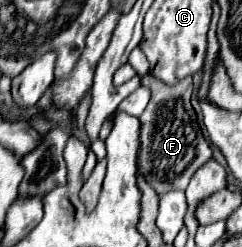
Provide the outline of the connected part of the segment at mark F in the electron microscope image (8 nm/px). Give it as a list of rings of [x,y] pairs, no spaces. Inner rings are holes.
[[[144,74],[140,76],[140,86],[146,86],[152,92],[148,106],[140,116],[142,176],[146,176],[146,180],[158,194],[174,188],[186,190],[186,184],[196,174],[196,170],[202,168],[212,158],[212,150],[202,136],[196,112],[190,104],[192,78],[184,78],[178,84],[170,86],[150,74]]]

